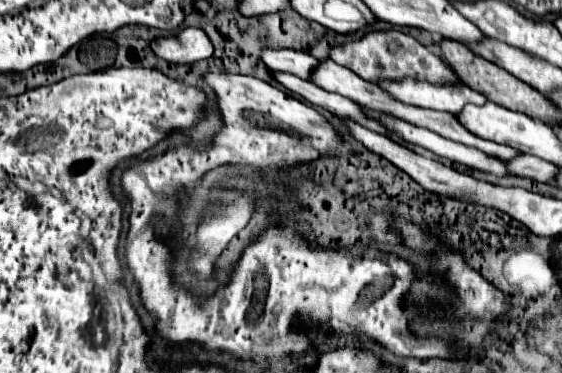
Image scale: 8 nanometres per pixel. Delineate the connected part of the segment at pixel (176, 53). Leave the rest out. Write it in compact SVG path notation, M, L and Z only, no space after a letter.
M184 28L176 36L156 38L152 52L170 64L194 64L212 56L212 44L200 28Z

